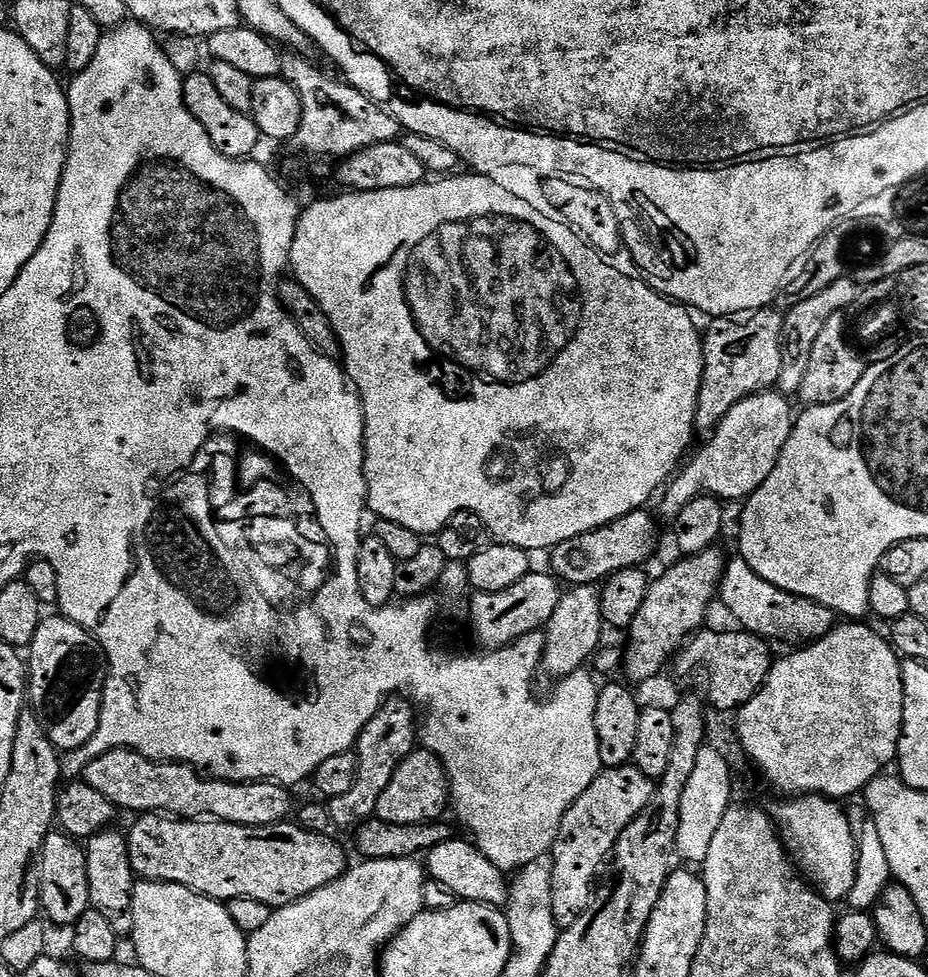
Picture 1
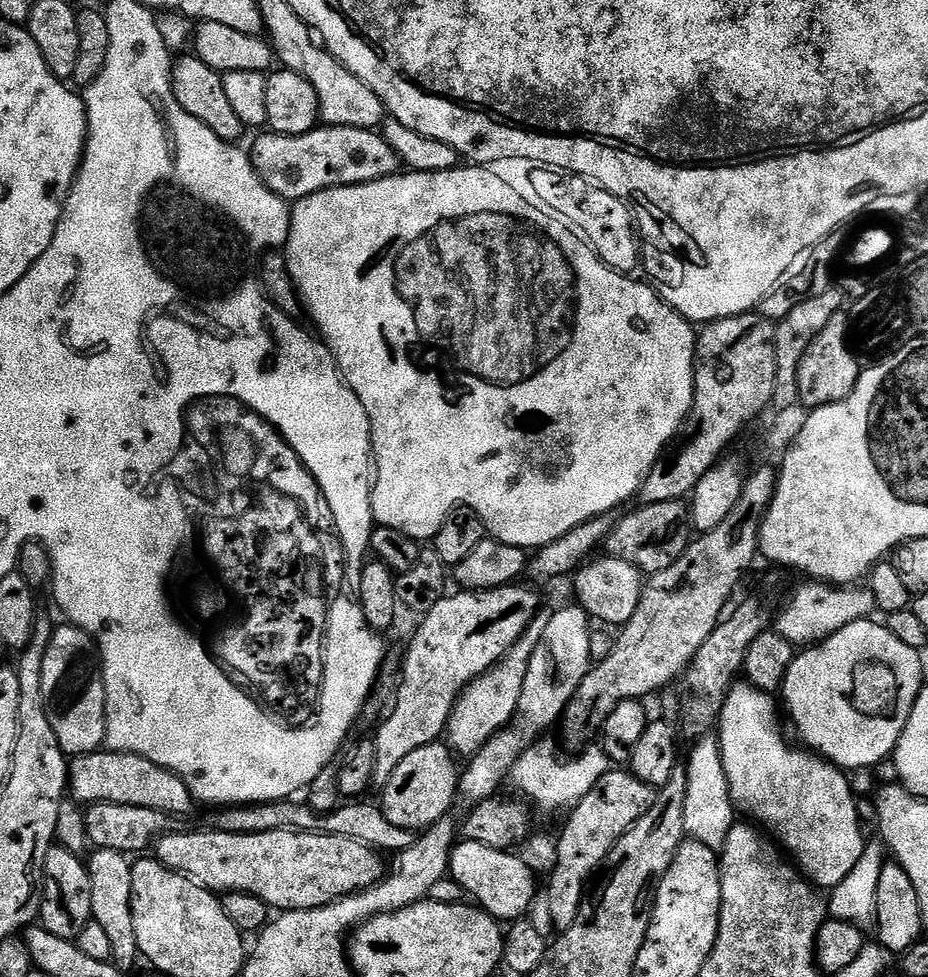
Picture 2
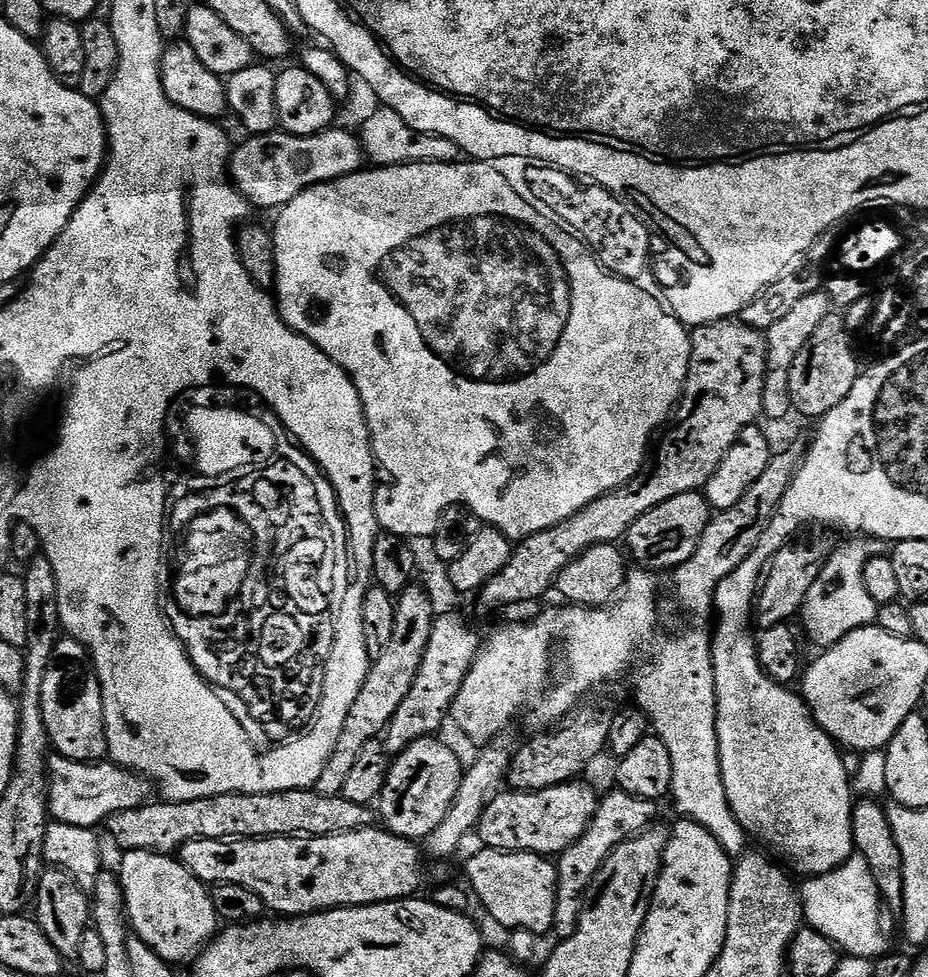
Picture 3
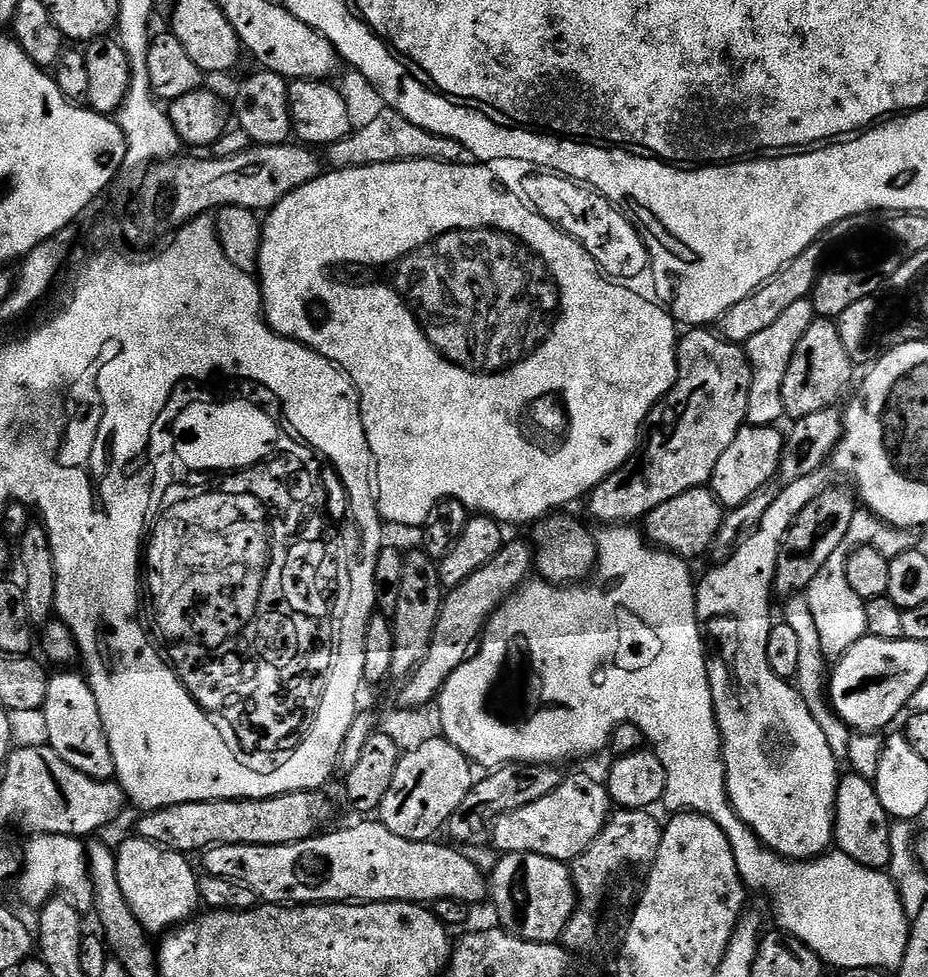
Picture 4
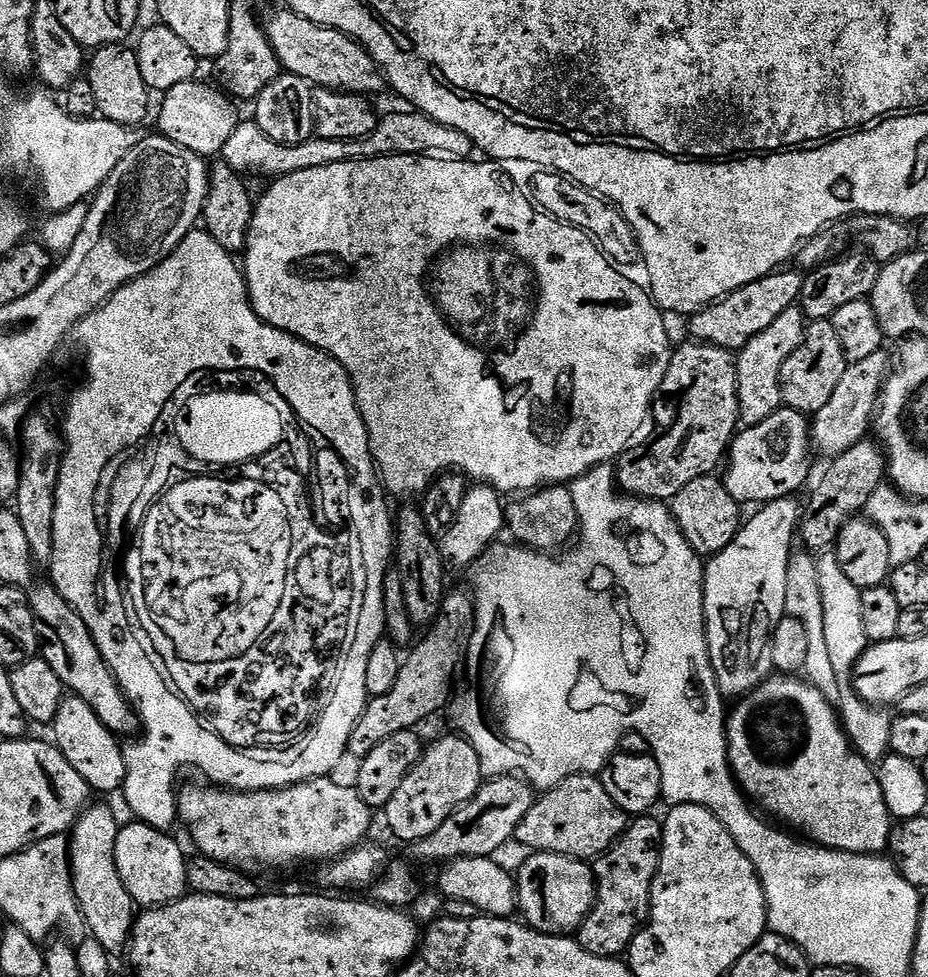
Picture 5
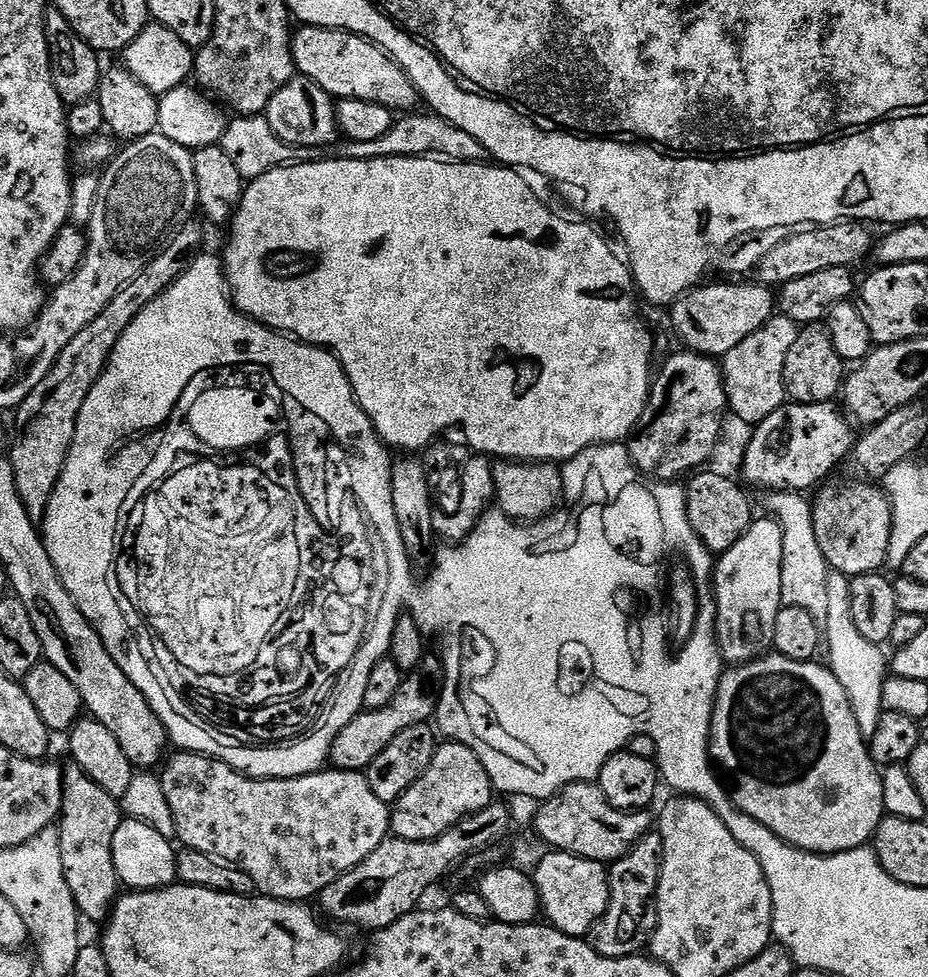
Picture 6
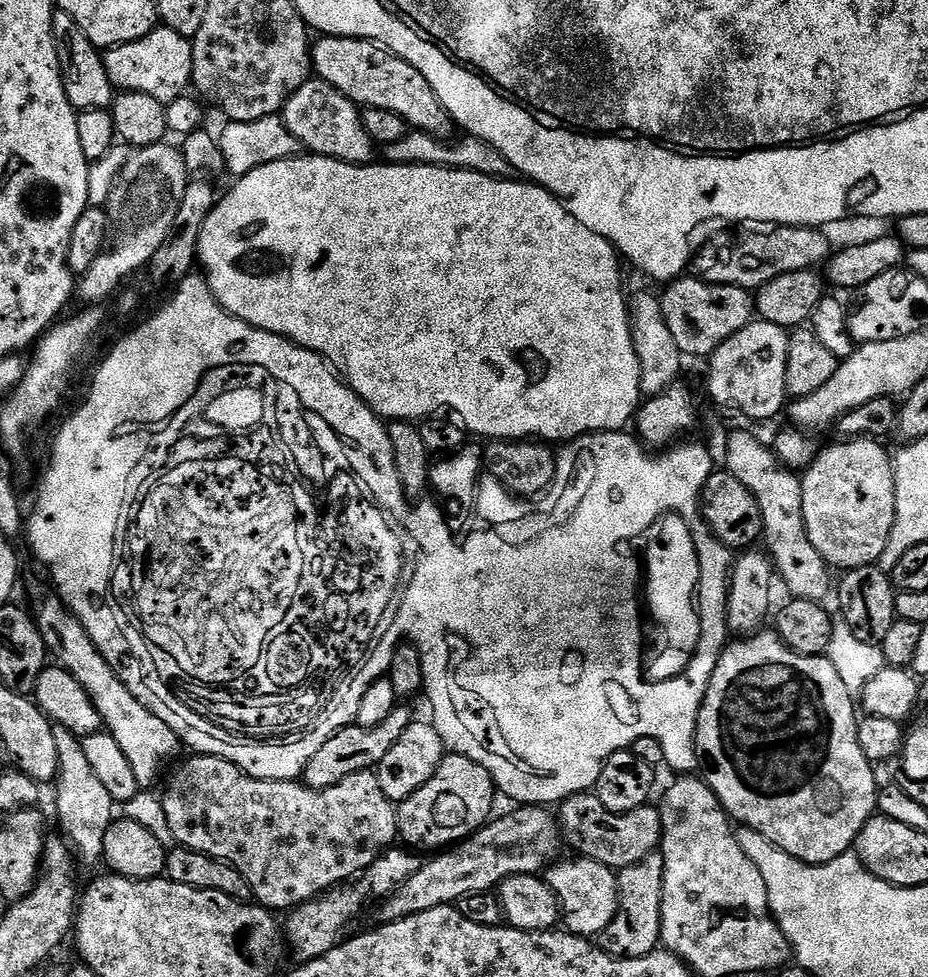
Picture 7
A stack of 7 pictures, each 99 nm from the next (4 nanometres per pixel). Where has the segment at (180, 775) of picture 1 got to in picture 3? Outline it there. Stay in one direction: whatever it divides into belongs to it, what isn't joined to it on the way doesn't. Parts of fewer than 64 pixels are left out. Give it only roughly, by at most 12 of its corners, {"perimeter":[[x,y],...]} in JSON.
{"perimeter":[[48,761],[53,821],[96,828],[149,803],[115,762]]}

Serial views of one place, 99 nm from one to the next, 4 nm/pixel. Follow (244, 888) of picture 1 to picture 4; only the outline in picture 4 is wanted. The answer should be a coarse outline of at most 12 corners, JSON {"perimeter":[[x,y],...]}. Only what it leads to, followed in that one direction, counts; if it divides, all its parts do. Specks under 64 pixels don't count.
{"perimeter":[[376,818],[218,844],[203,871],[289,906],[489,899],[451,843]]}

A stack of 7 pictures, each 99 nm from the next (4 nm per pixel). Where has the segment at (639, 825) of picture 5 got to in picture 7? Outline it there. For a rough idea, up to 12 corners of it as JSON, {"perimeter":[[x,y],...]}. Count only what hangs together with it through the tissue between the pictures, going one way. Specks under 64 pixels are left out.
{"perimeter":[[664,855],[619,869],[598,946],[616,960],[661,947]]}

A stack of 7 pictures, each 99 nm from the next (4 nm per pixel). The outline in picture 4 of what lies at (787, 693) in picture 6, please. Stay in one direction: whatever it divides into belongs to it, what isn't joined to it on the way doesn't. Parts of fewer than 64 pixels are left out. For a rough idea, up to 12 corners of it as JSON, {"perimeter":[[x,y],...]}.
{"perimeter":[[839,781],[834,844],[867,868],[892,862],[877,785]]}

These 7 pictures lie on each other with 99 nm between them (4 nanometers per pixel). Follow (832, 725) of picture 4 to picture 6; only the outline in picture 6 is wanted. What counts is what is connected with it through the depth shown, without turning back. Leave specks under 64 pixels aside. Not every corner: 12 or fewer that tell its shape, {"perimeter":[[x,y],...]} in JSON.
{"perimeter":[[771,492],[783,607],[824,627],[829,566],[801,493]]}

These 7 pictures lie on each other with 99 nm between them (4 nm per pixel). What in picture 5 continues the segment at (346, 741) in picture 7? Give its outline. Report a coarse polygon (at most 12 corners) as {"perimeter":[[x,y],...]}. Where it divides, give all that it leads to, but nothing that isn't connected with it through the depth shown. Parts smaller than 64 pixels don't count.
{"perimeter":[[449,591],[403,657],[398,682],[369,699],[349,757],[445,711],[476,605]]}

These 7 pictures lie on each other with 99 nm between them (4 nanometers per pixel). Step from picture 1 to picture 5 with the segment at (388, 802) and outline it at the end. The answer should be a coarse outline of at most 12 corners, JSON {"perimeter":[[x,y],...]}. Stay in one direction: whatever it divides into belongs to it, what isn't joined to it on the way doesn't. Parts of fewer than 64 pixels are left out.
{"perimeter":[[460,734],[425,747],[386,809],[388,828],[434,834],[482,783]]}

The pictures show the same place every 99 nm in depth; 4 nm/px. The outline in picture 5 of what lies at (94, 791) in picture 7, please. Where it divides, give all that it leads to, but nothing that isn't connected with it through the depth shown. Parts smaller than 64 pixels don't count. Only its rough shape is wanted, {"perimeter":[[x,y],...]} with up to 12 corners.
{"perimeter":[[85,808],[68,841],[84,927],[108,953],[129,947],[134,905],[114,862],[122,827]]}

